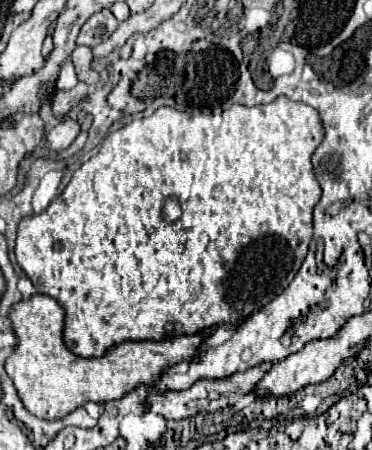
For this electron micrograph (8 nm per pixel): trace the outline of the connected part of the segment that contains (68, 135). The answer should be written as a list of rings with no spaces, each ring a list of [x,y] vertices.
[[[67,117],[67,119],[63,119],[51,133],[47,133],[45,141],[47,141],[47,147],[49,147],[51,151],[59,153],[59,151],[67,149],[67,147],[75,141],[77,135],[79,135],[79,123]]]

